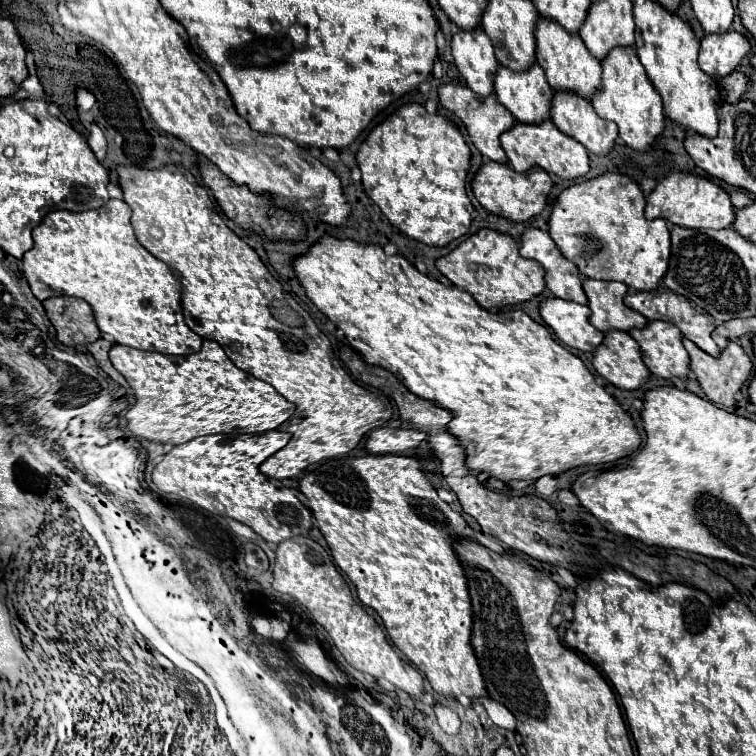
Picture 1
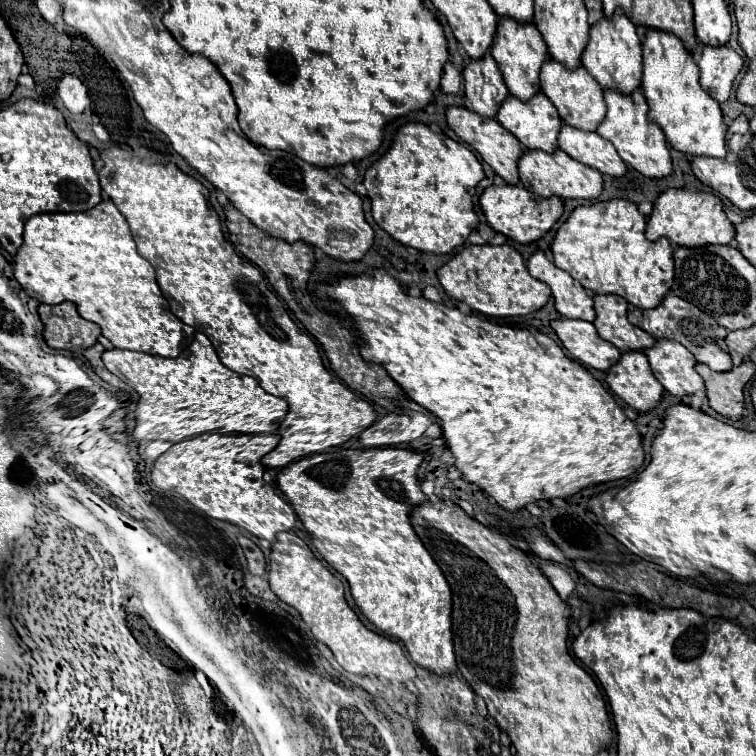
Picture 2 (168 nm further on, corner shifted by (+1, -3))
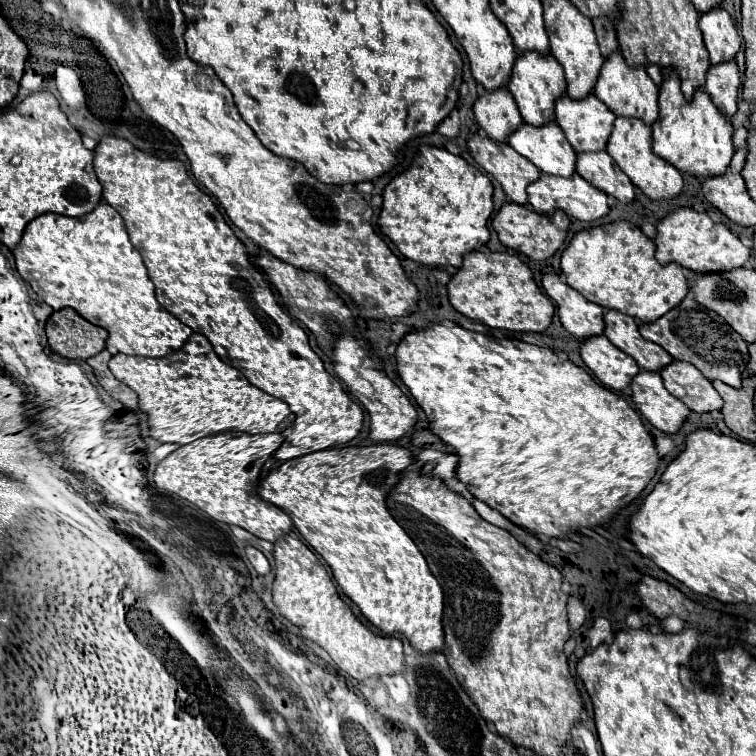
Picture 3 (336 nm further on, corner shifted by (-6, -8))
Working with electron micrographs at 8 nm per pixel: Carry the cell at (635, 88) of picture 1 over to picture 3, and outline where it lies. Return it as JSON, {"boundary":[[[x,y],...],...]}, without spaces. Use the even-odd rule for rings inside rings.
{"boundary":[[[617,117],[613,133],[607,143],[607,153],[615,161],[615,165],[631,179],[635,187],[639,187],[649,199],[653,201],[663,201],[663,199],[673,199],[681,195],[683,191],[683,177],[679,171],[675,171],[667,161],[655,157],[653,147],[651,147],[651,127],[647,127],[639,119],[627,119],[627,117]]]}

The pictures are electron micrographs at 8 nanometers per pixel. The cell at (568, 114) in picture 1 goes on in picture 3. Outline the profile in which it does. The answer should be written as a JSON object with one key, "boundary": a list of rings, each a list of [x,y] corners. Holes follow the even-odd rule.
{"boundary":[[[579,153],[577,155],[577,173],[589,181],[593,187],[615,197],[621,203],[633,203],[635,187],[627,175],[615,167],[609,153]]]}

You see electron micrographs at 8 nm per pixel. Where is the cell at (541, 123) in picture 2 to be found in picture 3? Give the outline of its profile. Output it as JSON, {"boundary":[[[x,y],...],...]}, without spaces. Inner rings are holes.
{"boundary":[[[523,123],[507,143],[519,155],[531,161],[541,173],[559,177],[571,177],[575,173],[577,153],[567,143],[557,123],[547,123],[543,127]]]}

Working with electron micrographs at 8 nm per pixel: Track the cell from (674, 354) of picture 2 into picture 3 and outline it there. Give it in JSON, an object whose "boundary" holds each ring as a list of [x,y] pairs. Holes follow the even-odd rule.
{"boundary":[[[673,361],[663,369],[661,377],[669,393],[681,399],[691,411],[695,413],[721,411],[723,399],[713,389],[711,381],[707,381],[691,363]]]}

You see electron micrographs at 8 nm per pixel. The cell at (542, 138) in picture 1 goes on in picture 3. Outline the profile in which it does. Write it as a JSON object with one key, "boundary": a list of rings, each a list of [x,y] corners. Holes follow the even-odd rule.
{"boundary":[[[543,173],[539,177],[539,181],[535,181],[535,183],[531,183],[527,187],[527,195],[529,195],[529,205],[533,207],[533,211],[537,211],[541,215],[547,215],[547,217],[551,217],[551,213],[555,213],[557,209],[561,209],[561,211],[565,211],[573,219],[595,221],[595,219],[605,217],[609,213],[609,209],[611,209],[609,197],[605,193],[601,193],[599,189],[591,187],[579,173],[575,173],[569,179],[555,177],[555,175],[545,175]]]}

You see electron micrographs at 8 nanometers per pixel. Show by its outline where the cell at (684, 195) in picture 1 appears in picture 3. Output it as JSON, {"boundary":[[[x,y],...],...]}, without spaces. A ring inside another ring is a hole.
{"boundary":[[[677,209],[669,213],[659,225],[657,225],[657,253],[661,265],[679,263],[681,267],[693,271],[693,273],[721,273],[725,269],[739,269],[749,263],[751,251],[739,241],[737,235],[733,235],[725,225],[713,223],[707,213],[697,213],[695,209]]]}

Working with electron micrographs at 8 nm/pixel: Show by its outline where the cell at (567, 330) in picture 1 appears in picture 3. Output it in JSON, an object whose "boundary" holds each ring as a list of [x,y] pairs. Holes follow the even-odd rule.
{"boundary":[[[605,335],[585,339],[581,343],[581,357],[593,375],[613,391],[627,389],[633,377],[639,373],[635,361],[631,361],[627,353],[615,349]]]}

